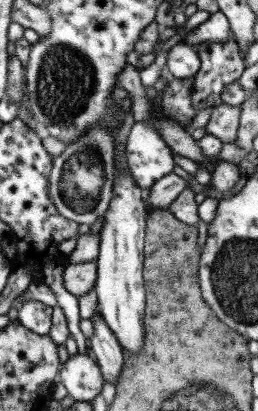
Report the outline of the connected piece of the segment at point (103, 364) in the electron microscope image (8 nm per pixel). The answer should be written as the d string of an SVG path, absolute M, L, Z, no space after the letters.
M99 311L92 315L91 321L94 326L94 337L90 338L92 353L98 362L104 381L115 385L120 381L124 369L123 348Z

